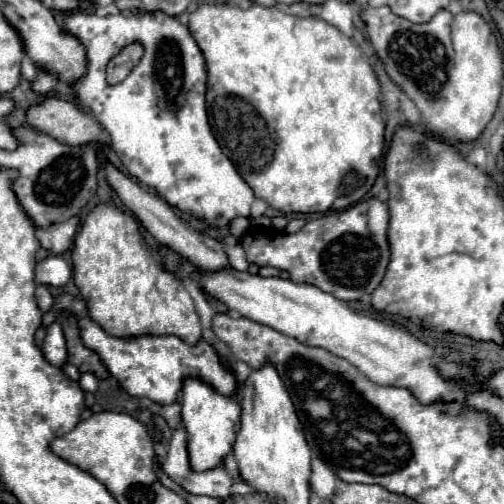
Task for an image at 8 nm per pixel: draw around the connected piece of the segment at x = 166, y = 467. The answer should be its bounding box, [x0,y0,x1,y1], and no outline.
[163,428,233,500]

